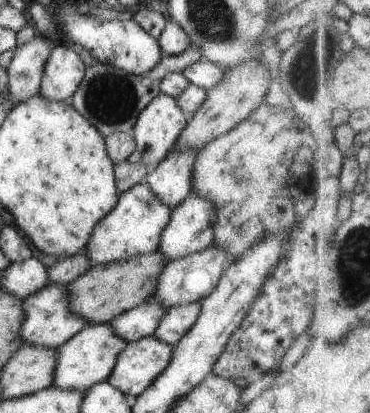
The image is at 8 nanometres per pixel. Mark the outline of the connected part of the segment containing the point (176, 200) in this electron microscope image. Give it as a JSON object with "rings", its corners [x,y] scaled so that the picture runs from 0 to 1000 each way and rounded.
{"rings":[[[541,361],[462,366],[392,426],[405,458],[459,511],[522,462],[519,412],[535,370]]]}

